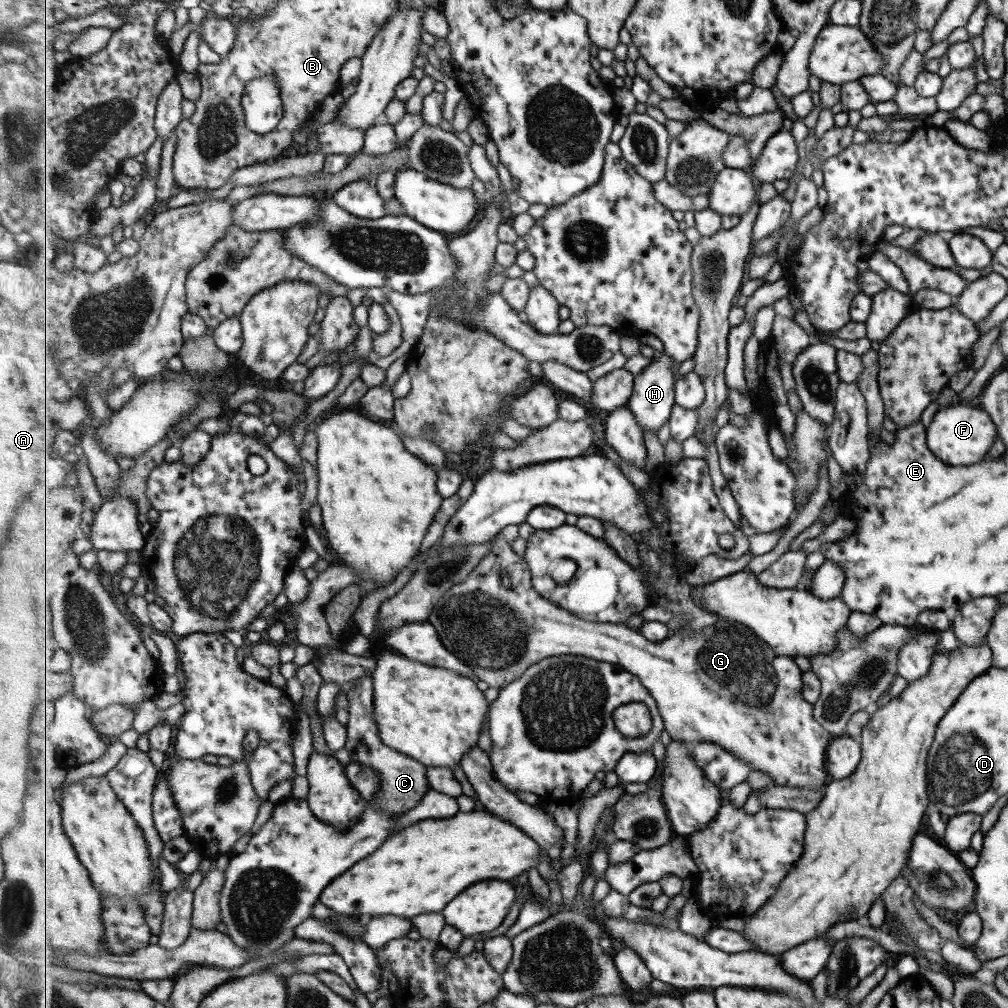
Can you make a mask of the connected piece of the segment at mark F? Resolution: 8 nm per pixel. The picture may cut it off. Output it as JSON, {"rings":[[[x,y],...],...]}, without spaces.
{"rings":[[[961,404],[940,407],[925,429],[926,446],[932,454],[947,465],[968,466],[985,460],[987,451],[996,438],[995,425],[983,408]]]}

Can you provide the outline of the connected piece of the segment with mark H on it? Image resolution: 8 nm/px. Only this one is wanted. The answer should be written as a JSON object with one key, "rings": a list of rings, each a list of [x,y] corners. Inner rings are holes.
{"rings":[[[665,350],[662,355],[655,353],[653,362],[645,370],[636,374],[634,393],[627,404],[635,413],[644,433],[657,432],[665,422],[669,422],[673,407],[676,405],[675,385],[678,375],[675,375],[673,370],[677,369],[679,363],[673,357],[670,357]]]}

